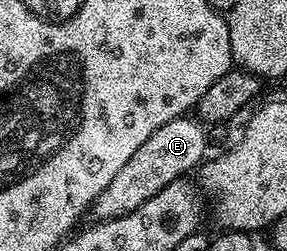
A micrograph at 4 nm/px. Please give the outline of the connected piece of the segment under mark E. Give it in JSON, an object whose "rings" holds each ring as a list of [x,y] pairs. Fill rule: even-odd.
{"rings":[[[193,115],[177,116],[172,122],[164,122],[164,126],[160,126],[160,130],[156,130],[156,134],[152,134],[152,138],[128,158],[128,166],[124,166],[124,170],[120,170],[120,174],[116,174],[116,178],[112,178],[112,182],[108,182],[104,191],[94,199],[93,215],[98,215],[95,217],[99,221],[111,220],[136,210],[136,206],[144,206],[144,202],[160,194],[168,182],[185,177],[190,171],[193,173],[203,163],[206,148],[207,129]]]}

